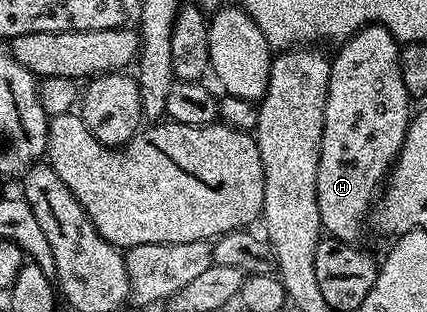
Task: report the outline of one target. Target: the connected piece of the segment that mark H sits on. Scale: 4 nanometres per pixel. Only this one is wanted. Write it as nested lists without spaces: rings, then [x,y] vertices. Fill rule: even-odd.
[[[365,26],[340,43],[338,50],[329,68],[317,199],[322,231],[341,242],[356,243],[361,221],[366,221],[401,152],[411,99],[399,73],[401,46],[386,26]]]

